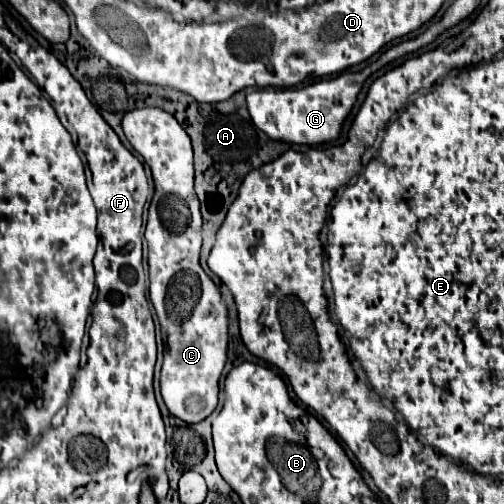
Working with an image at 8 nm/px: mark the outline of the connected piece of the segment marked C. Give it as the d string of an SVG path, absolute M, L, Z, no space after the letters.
M158 107L128 111L122 119L122 129L128 143L144 157L146 165L150 165L156 185L144 235L148 241L150 267L148 295L164 339L160 393L170 415L184 423L198 423L218 405L218 379L228 349L228 315L218 287L198 263L202 215L200 201L194 193L190 137L170 113Z

